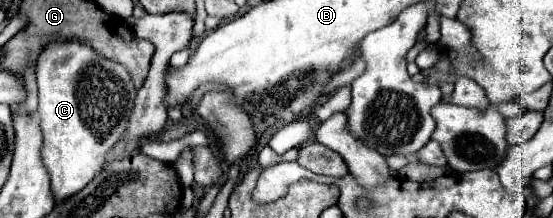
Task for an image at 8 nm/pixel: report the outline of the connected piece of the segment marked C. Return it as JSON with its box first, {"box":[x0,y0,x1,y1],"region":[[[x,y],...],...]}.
{"box":[37,39,135,201],"region":[[[81,39],[49,43],[37,59],[39,119],[43,131],[41,157],[51,175],[57,201],[79,193],[103,167],[107,149],[125,135],[135,101],[135,85],[125,65],[97,53]]]}

